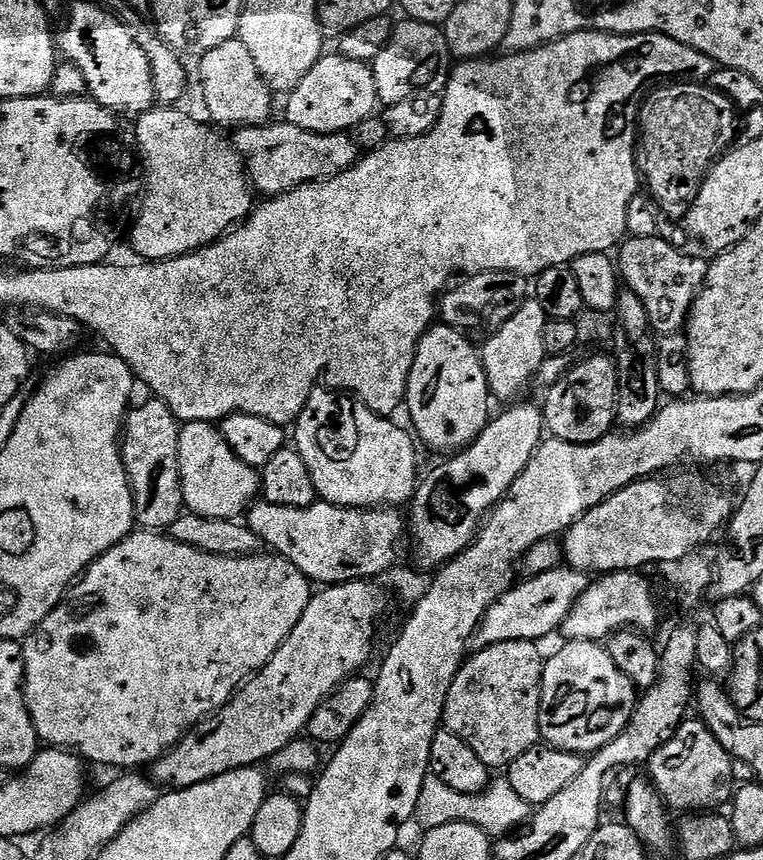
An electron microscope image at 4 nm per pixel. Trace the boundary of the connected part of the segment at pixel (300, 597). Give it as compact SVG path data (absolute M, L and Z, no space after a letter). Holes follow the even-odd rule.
M136 530L125 540L118 542L109 552L102 554L89 566L71 589L70 595L61 600L59 606L38 625L35 633L23 641L24 654L24 702L28 707L34 730L45 745L71 750L85 761L96 764L113 764L116 770L144 770L155 760L162 758L201 720L208 719L213 712L224 707L242 685L253 674L259 672L266 662L286 642L286 638L298 626L306 606L313 598L314 584L298 566L283 556L275 554L253 554L250 556L215 556L186 546L156 530ZM85 640L84 652L76 648Z

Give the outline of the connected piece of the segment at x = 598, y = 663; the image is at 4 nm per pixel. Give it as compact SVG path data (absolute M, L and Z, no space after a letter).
M574 640L565 643L563 646L565 648L558 649L552 657L549 655L544 662L544 677L540 680L540 739L545 745L560 748L563 752L574 752L577 754L598 752L602 746L606 746L611 740L618 738L618 734L622 734L622 730L631 722L632 713L636 710L638 689L630 678L626 678L626 674L622 674L618 670L614 658L610 658L608 649L603 643Z

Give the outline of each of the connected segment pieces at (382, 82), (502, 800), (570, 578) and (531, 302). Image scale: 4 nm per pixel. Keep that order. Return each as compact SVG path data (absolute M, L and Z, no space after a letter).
M405 19L403 23L397 23L393 27L391 38L370 65L376 83L377 101L384 106L394 102L406 102L406 98L414 98L415 96L435 96L443 93L444 87L448 84L450 53L443 31L437 25L423 24L417 20Z
M429 775L423 782L423 790L416 807L415 823L419 823L423 831L449 825L450 822L466 822L478 826L494 840L507 837L512 831L519 829L530 817L532 806L515 793L507 779L493 781L487 788L474 795L458 794L451 790L438 777Z
M561 566L546 574L529 576L513 583L512 588L494 606L488 608L488 613L476 627L470 641L473 649L489 648L492 644L514 642L515 640L530 640L541 642L551 632L555 633L561 622L570 614L570 610L578 602L578 598L587 590L590 576L587 572L579 572L577 568Z
M529 298L524 301L524 304L518 310L518 314L514 314L514 318L510 318L510 322L506 322L496 332L491 333L487 337L488 340L482 344L482 359L484 361L484 373L488 379L488 391L493 397L496 396L500 400L512 400L508 402L516 402L521 399L520 396L529 387L533 387L536 372L542 366L546 355L544 343L542 342L542 334L546 330L549 319L548 315L542 310L542 306L534 298Z

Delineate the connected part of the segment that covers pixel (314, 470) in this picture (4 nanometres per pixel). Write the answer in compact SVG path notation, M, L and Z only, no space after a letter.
M317 390L310 394L300 417L294 421L294 447L302 454L302 462L306 462L310 478L314 478L316 495L323 503L337 504L343 508L383 508L407 505L411 501L418 487L417 441L407 427L399 428L394 421L395 419L376 415L361 400L336 390Z

